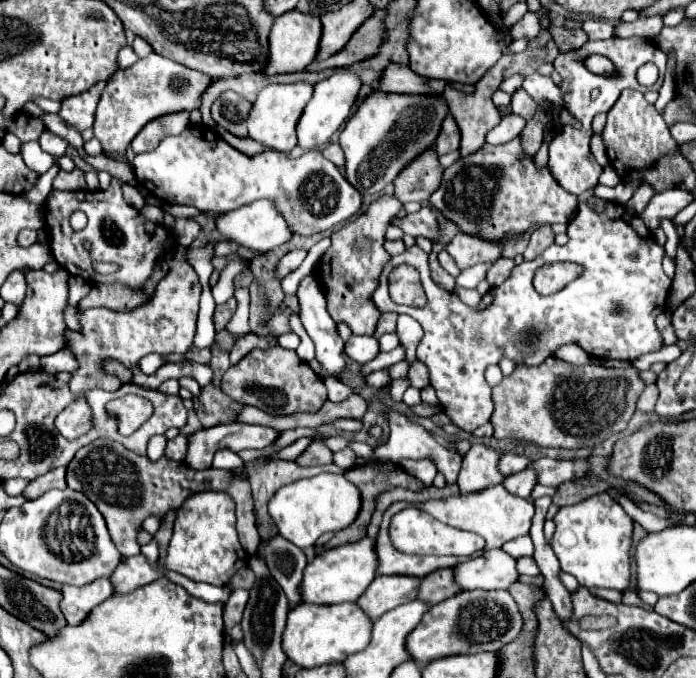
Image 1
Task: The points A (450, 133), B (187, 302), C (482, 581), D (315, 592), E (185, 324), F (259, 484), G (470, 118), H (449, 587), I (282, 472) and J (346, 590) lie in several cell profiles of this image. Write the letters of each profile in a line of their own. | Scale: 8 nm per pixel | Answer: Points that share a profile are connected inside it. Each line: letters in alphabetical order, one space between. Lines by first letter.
A
B E
C
D J
F I
G
H

